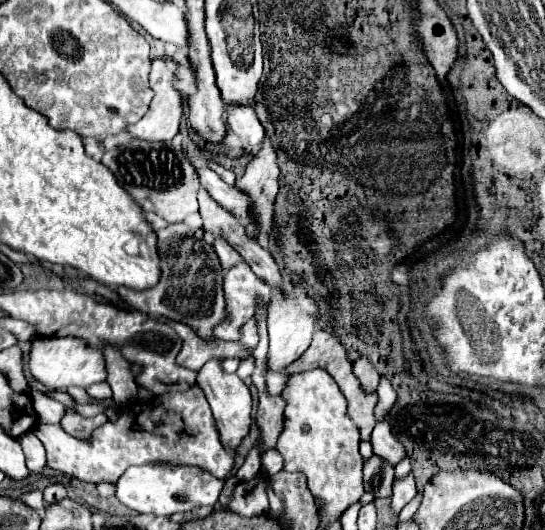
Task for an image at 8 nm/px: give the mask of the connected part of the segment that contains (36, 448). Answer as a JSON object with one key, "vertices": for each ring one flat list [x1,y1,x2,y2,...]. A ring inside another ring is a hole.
{"vertices":[[21,436,19,438,19,444,23,446,25,450,25,458,27,458,27,468,31,472,37,472,41,474,45,470,45,448,41,444,41,440,37,436]]}

